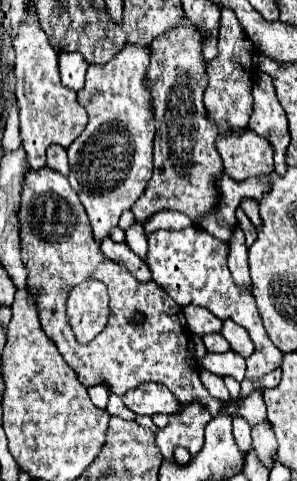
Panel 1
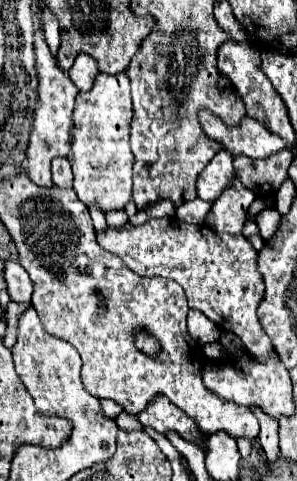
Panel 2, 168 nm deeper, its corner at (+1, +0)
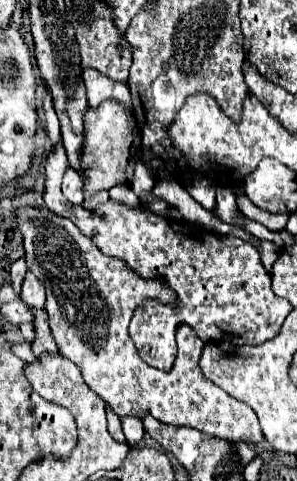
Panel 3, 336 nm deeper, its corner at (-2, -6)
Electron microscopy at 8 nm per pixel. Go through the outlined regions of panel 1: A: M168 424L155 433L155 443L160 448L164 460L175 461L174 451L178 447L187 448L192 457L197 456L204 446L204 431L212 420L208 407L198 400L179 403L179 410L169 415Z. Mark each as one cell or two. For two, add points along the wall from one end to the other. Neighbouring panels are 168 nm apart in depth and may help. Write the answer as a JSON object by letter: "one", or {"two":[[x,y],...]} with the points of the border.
{"A":"one"}

